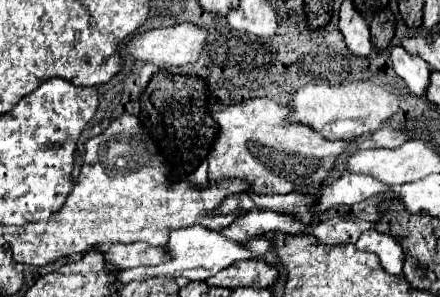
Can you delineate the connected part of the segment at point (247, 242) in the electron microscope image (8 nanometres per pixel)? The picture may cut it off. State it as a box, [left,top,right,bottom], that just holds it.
[221,212,307,258]

